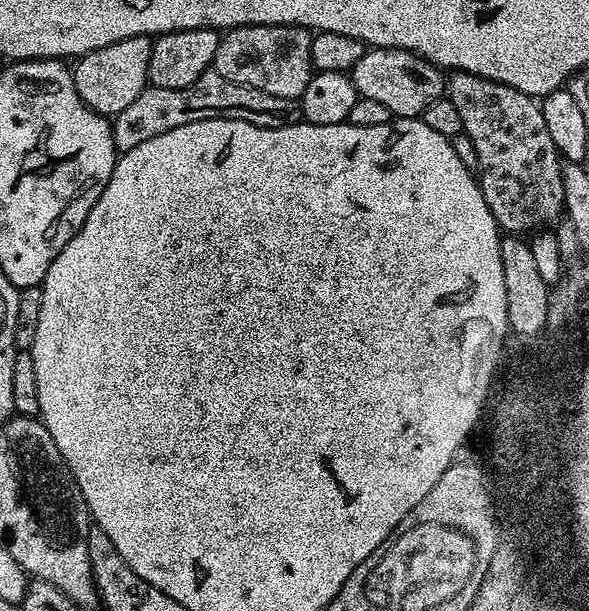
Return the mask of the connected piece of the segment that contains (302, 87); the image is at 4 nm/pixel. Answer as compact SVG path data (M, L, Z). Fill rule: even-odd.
M243 25L229 29L214 51L212 68L222 79L266 91L270 95L298 99L306 91L314 72L313 34L297 25Z

